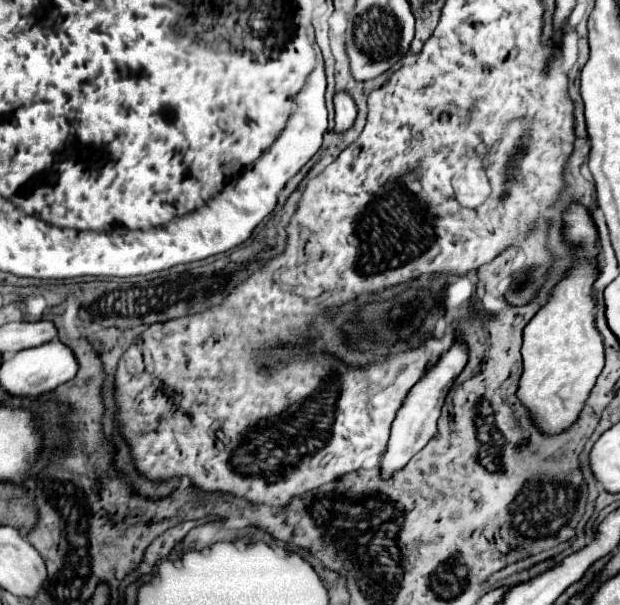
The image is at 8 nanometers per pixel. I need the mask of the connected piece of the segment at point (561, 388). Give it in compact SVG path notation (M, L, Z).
M573 203L569 211L565 213L565 235L567 239L579 249L579 255L585 257L573 271L565 275L565 279L553 289L551 299L545 307L539 309L539 313L527 323L523 331L523 375L519 379L519 401L531 411L531 419L539 423L539 429L545 435L557 435L567 431L575 419L579 419L583 411L583 403L587 401L587 395L591 393L591 387L595 385L601 369L603 369L603 339L595 327L595 317L593 317L593 281L597 277L595 261L593 257L597 255L595 239L597 239L597 229L587 213L587 209L579 203Z

